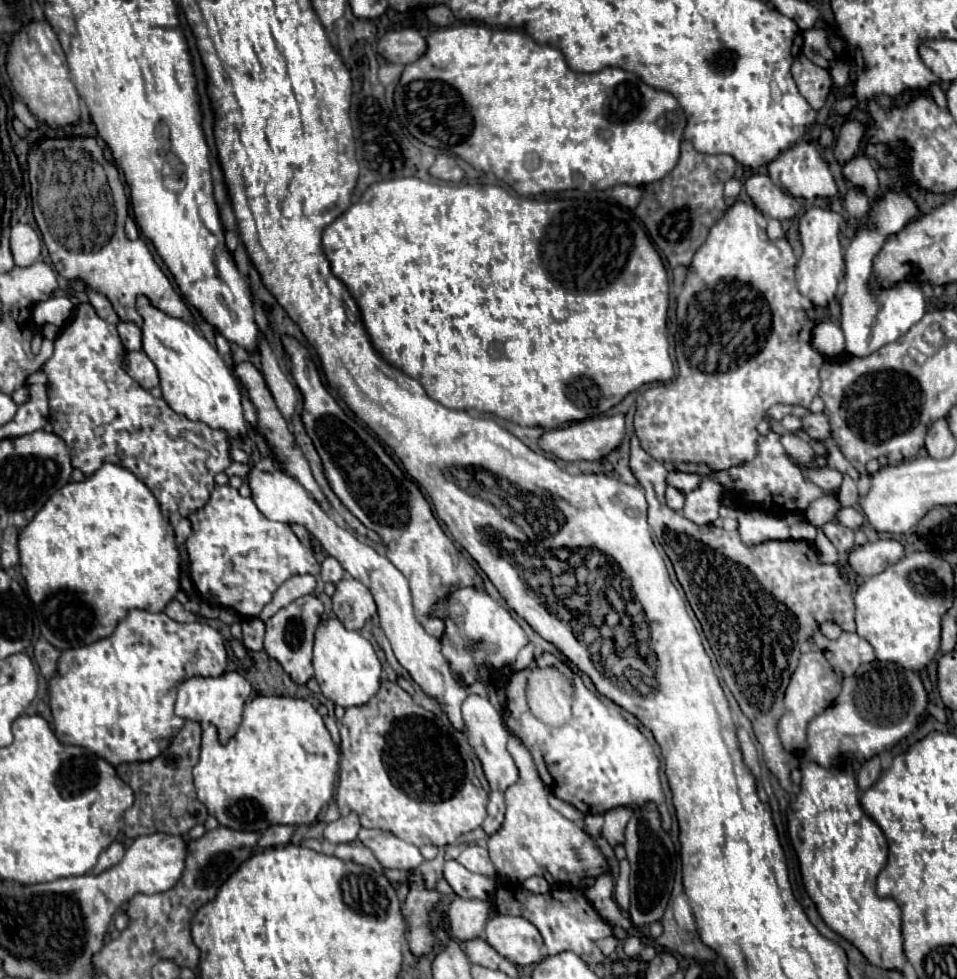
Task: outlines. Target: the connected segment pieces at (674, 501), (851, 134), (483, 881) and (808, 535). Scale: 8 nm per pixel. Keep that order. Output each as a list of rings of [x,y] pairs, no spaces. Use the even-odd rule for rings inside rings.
[[[666,487],[666,505],[674,511],[682,511],[684,507],[684,493],[674,489],[674,487]]]
[[[846,119],[838,131],[838,141],[834,147],[836,161],[846,163],[852,157],[856,157],[862,139],[864,139],[864,125],[856,119]]]
[[[448,861],[444,865],[444,879],[450,883],[450,887],[454,889],[456,895],[468,897],[468,899],[488,901],[494,895],[494,889],[496,889],[494,877],[470,873],[458,861]]]
[[[800,521],[796,525],[790,527],[790,533],[792,533],[792,539],[802,539],[802,541],[814,541],[816,539],[816,527],[810,525],[808,521]]]

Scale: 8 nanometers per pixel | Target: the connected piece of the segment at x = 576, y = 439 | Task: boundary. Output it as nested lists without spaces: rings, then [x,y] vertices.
[[[602,415],[598,419],[584,419],[584,421],[574,421],[566,427],[558,427],[558,429],[548,429],[540,435],[538,445],[542,451],[552,453],[554,457],[562,459],[562,461],[580,461],[580,459],[588,459],[588,461],[598,461],[604,455],[608,455],[612,449],[616,449],[620,445],[624,437],[624,415]]]

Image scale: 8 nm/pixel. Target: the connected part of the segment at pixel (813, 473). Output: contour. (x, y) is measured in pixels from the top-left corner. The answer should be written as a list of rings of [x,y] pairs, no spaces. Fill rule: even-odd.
[[[818,457],[818,469],[804,469],[804,475],[816,485],[820,485],[824,491],[838,491],[842,483],[842,473],[836,469],[820,467],[820,457]]]

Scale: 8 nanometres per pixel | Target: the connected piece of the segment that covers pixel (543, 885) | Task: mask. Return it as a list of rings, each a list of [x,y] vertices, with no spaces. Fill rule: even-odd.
[[[530,877],[530,879],[526,879],[526,881],[522,883],[522,887],[528,889],[530,893],[536,893],[536,895],[550,891],[550,885],[548,885],[548,881],[546,881],[544,877]]]

